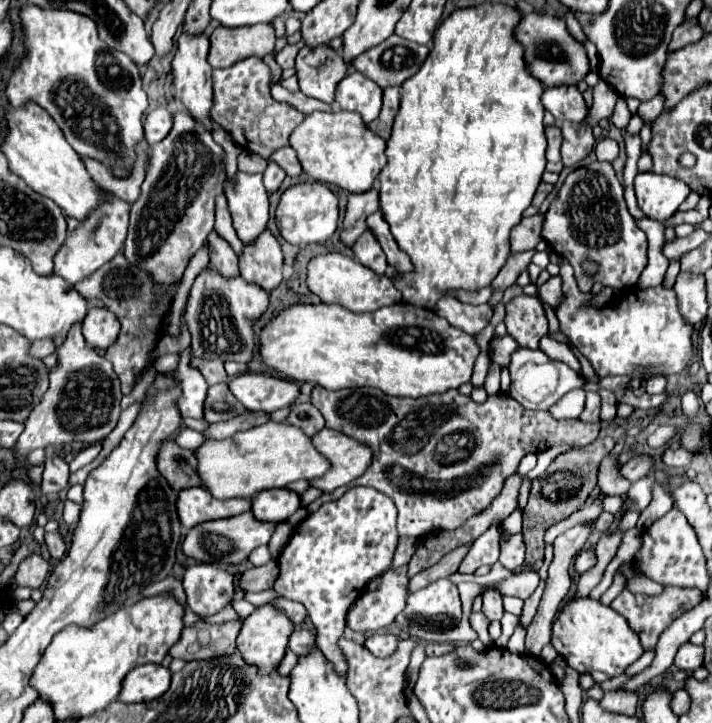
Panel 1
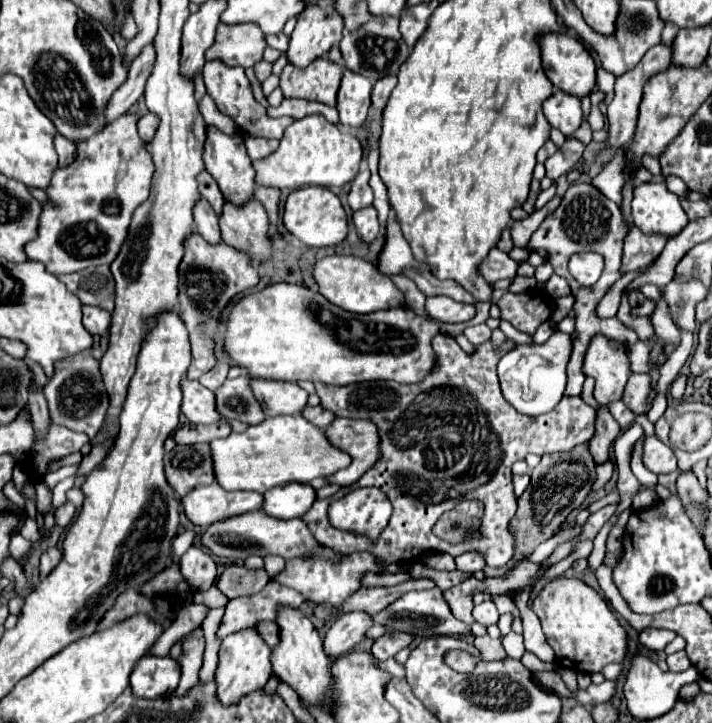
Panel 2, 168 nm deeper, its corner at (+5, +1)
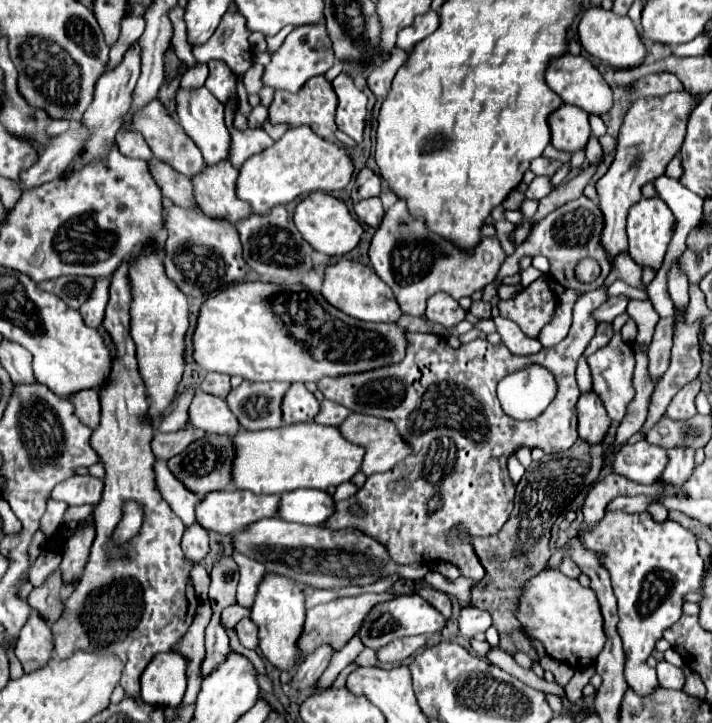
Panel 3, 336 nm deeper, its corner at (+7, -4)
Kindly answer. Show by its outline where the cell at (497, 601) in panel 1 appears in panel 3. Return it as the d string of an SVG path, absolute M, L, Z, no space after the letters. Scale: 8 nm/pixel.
M462 608L458 616L458 628L464 638L472 638L478 632L486 632L492 626L492 618L488 612L480 608Z

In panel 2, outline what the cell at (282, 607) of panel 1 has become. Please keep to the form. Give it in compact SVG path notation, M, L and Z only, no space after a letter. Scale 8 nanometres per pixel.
M268 581L268 585L256 595L230 599L230 603L226 605L222 623L216 631L216 637L224 639L230 633L256 625L258 621L276 621L280 607L296 609L302 603L304 603L304 597L298 591L288 589L278 581Z

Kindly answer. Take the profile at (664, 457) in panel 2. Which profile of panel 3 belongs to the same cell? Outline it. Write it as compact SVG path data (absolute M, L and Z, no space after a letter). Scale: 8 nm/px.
M646 440L636 444L622 444L612 456L612 472L630 478L638 484L654 484L668 464L666 450Z

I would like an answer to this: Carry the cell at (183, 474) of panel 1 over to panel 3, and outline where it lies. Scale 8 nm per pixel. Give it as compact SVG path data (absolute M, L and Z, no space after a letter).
M206 434L204 438L192 442L182 454L168 460L168 468L172 474L192 492L206 496L214 490L226 490L232 484L232 462L236 456L236 448L232 436L228 434Z

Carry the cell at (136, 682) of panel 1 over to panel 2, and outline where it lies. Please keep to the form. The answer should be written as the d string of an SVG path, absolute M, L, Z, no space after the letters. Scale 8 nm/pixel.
M144 655L130 675L130 689L136 697L154 699L174 693L178 681L180 681L180 667L174 659Z

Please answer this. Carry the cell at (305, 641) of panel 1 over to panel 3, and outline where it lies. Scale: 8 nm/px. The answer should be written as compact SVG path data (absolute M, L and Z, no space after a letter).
M242 618L236 624L236 636L240 644L248 650L254 650L258 646L258 626L250 618Z

